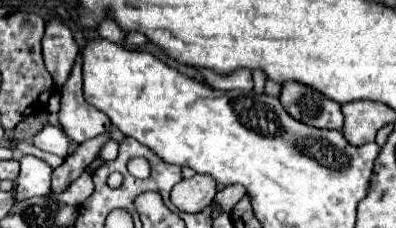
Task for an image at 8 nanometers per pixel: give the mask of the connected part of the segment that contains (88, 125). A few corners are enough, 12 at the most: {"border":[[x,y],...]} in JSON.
{"border":[[80,63],[60,89],[58,119],[74,143],[110,129],[110,119],[86,105]]}

